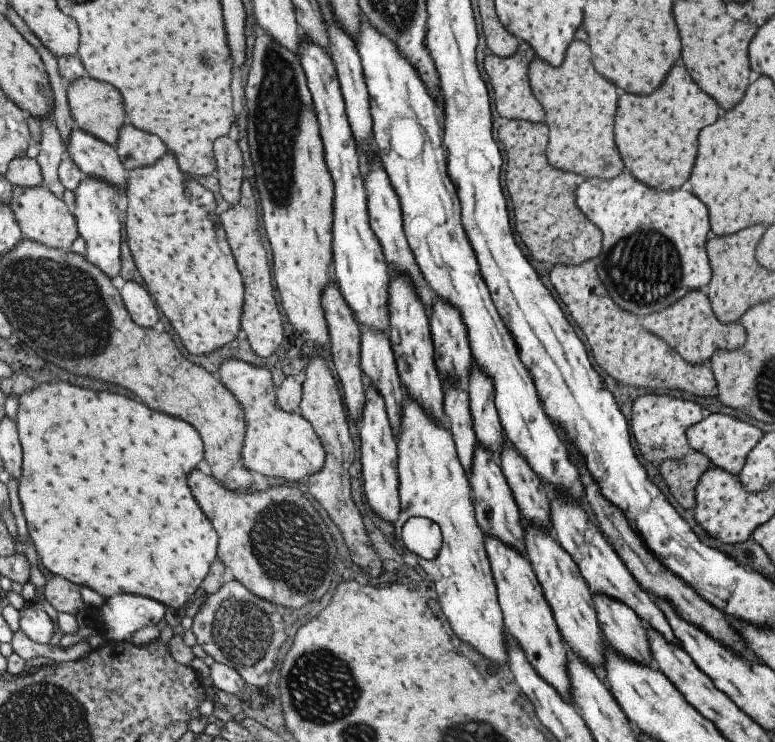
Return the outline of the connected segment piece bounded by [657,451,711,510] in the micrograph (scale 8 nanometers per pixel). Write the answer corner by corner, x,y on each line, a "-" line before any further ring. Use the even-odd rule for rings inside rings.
690,451
682,459
665,459
657,467
671,496
681,508
689,510
694,507
695,485
710,466
710,460
704,454

